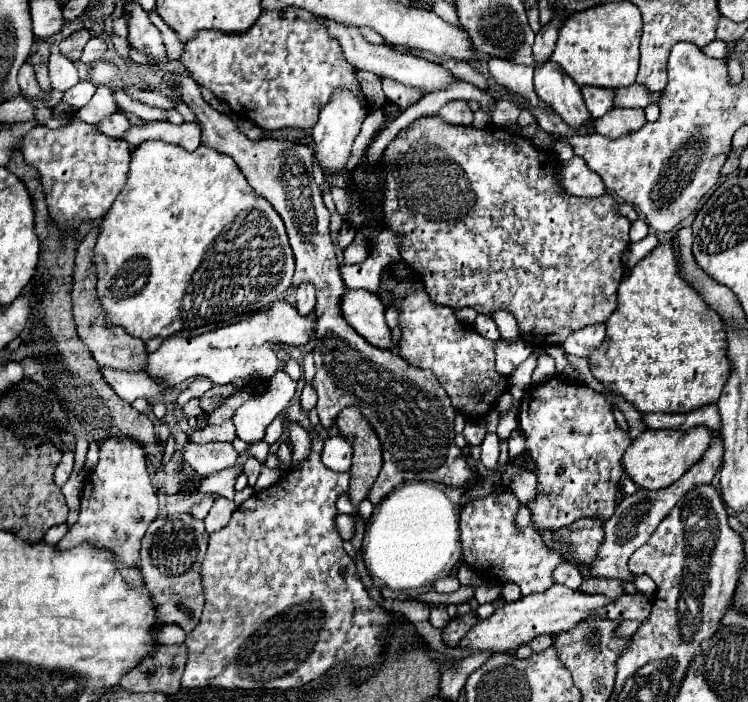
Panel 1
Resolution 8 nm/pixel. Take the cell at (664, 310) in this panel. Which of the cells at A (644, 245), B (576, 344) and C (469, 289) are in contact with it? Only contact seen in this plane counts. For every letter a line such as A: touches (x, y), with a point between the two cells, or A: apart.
A: touches (644, 256)
B: touches (605, 334)
C: touches (617, 296)

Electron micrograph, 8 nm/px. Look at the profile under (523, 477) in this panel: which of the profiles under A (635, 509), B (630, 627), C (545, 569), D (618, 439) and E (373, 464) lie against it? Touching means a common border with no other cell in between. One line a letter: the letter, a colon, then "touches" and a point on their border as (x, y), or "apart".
A: apart
B: apart
C: touches (513, 493)
D: touches (536, 485)
E: apart

